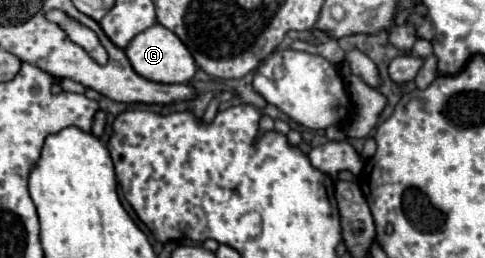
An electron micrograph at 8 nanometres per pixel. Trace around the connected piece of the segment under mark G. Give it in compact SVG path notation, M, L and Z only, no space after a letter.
M155 24L151 28L147 28L145 32L137 34L131 40L125 54L131 60L131 66L135 68L135 72L153 82L187 84L197 72L197 64L195 64L191 52L187 50L187 46L179 40L179 36L175 36L175 32L171 32L169 28L163 28L161 24Z

